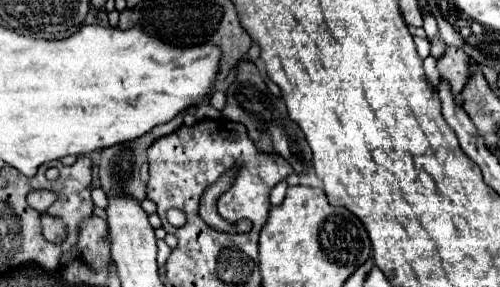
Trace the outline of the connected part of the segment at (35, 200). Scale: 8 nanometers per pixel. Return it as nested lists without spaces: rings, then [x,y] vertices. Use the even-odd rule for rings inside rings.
[[[35,190],[31,191],[27,196],[27,203],[30,207],[42,213],[51,206],[58,196],[50,190]]]

